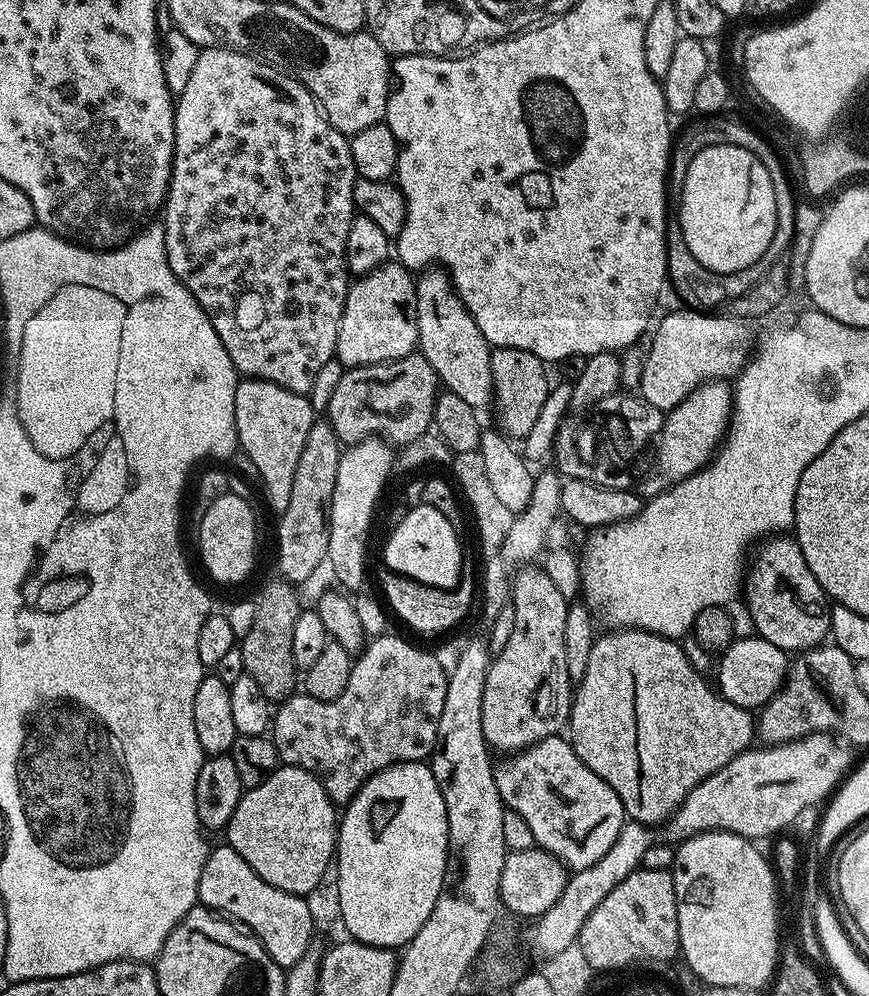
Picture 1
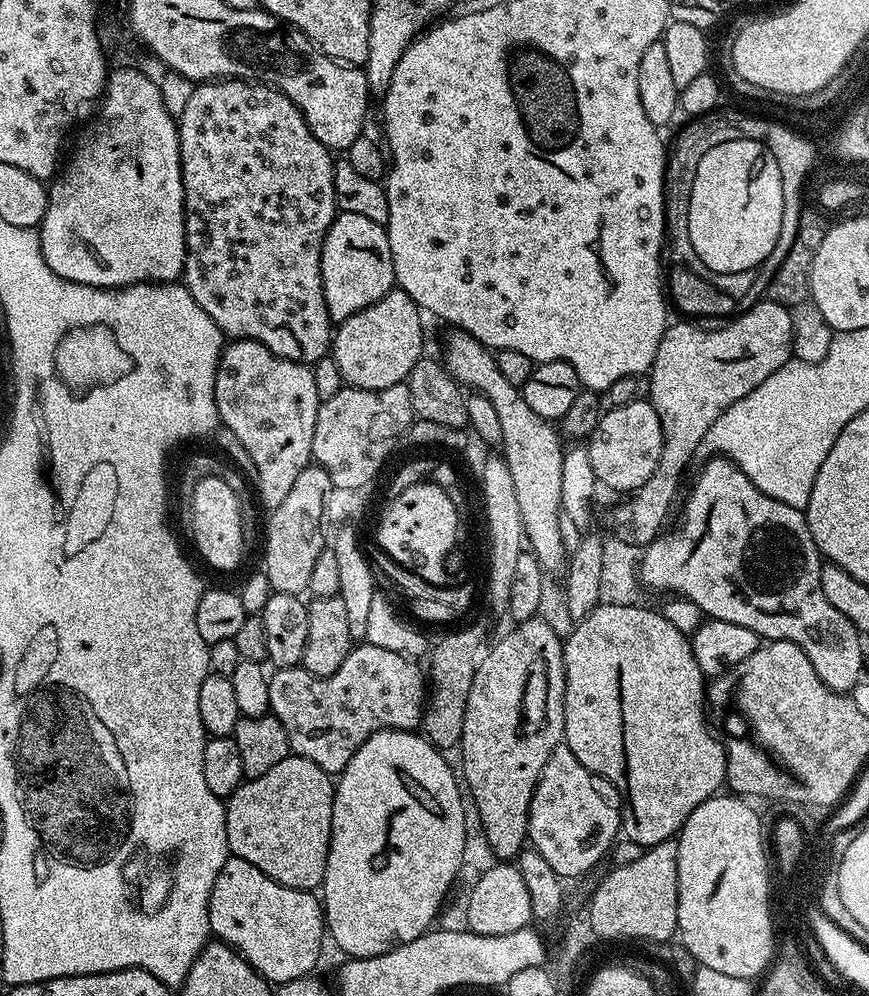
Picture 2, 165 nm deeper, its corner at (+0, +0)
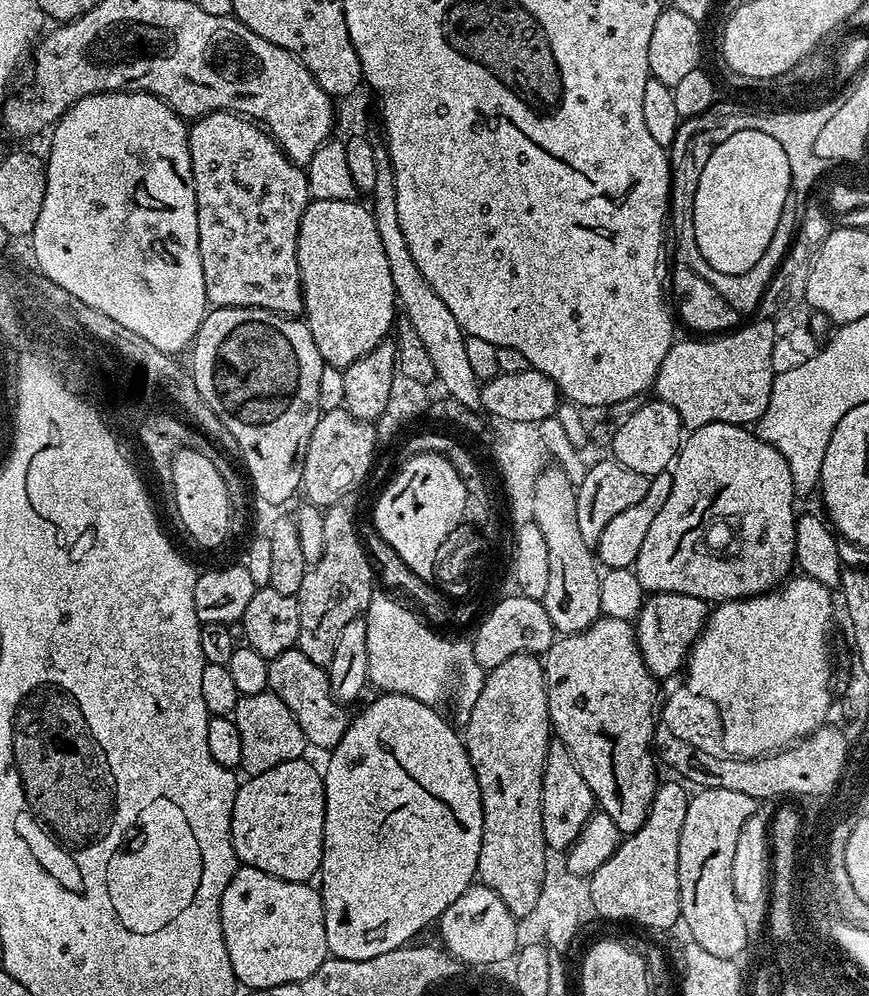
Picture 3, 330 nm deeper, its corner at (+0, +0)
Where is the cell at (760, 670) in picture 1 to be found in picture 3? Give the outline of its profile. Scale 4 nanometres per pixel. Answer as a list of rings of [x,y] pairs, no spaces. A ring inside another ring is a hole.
[[[654,592],[644,600],[634,619],[636,641],[650,674],[657,678],[672,676],[685,667],[688,653],[708,620],[709,605],[702,598],[677,592]]]

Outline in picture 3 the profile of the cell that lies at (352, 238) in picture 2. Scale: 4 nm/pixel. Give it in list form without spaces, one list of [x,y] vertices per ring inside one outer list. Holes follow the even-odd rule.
[[[312,200],[307,210],[302,214],[302,222],[298,230],[298,266],[300,267],[300,287],[304,290],[303,319],[308,325],[310,334],[314,338],[314,346],[318,346],[318,354],[322,354],[325,365],[330,368],[349,368],[358,358],[370,354],[377,345],[383,343],[393,331],[394,321],[398,316],[398,301],[394,290],[394,278],[390,278],[390,265],[386,262],[386,250],[382,250],[382,238],[378,238],[378,226],[372,217],[371,207],[360,205],[356,200]]]

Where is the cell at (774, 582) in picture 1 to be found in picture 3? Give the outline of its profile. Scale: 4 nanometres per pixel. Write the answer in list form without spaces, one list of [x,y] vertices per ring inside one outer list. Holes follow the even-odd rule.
[[[714,422],[693,428],[683,437],[670,471],[670,494],[662,502],[662,510],[654,514],[634,565],[645,593],[677,592],[706,602],[742,600],[746,596],[765,595],[793,575],[798,497],[790,466],[779,450],[747,427]]]

